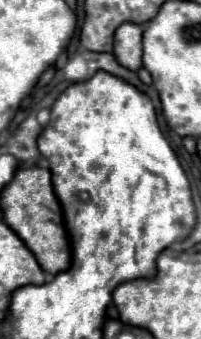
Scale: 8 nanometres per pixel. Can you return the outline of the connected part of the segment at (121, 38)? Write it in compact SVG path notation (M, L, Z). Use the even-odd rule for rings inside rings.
M122 24L114 36L114 58L120 66L132 72L142 68L142 28L136 24Z

